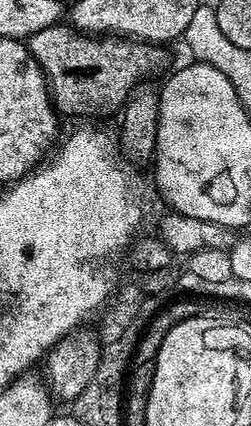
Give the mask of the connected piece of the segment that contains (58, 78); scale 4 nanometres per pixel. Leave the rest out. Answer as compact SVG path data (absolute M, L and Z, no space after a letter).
M57 24L34 32L26 40L26 45L34 60L42 68L48 82L48 93L57 115L64 114L112 114L121 109L132 94L135 86L141 85L151 74L156 74L164 66L165 47L150 42L129 40L123 36L97 36L73 30L71 25Z

